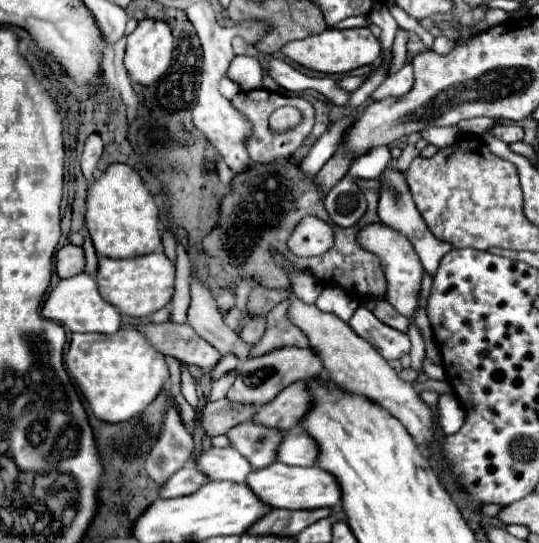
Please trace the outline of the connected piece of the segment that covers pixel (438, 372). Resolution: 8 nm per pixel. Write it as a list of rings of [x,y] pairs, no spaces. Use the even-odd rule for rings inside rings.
[[[427,357],[424,358],[423,370],[430,379],[438,381],[444,381],[446,379],[446,375],[444,375],[444,367],[439,367]]]

